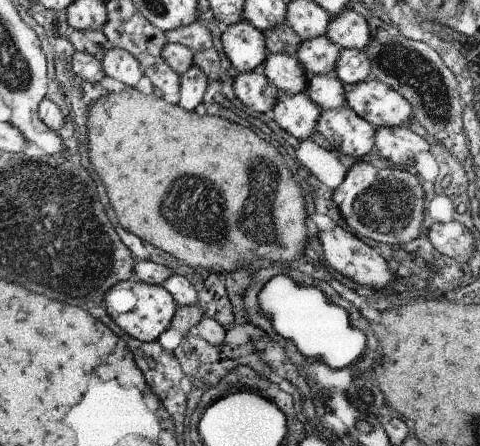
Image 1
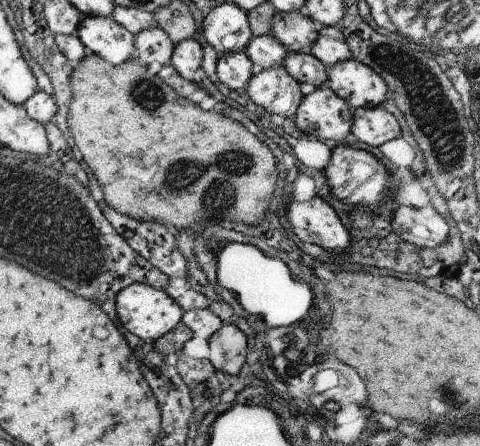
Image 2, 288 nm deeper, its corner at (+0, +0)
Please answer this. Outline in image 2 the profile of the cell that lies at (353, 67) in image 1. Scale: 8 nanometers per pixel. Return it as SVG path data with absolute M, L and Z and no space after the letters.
M319 26L319 38L311 46L311 54L325 64L325 68L333 68L337 62L345 62L351 58L351 50L345 42L345 34L337 26Z

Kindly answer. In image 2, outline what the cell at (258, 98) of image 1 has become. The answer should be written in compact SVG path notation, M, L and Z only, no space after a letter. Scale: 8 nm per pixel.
M241 52L241 54L223 54L217 60L217 78L223 82L229 90L235 92L245 92L249 86L249 80L253 78L253 72L257 68L253 66L251 58Z

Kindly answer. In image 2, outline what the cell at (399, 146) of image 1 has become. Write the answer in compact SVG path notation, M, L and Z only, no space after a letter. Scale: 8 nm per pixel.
M383 106L355 108L351 134L363 144L379 148L399 134L399 126Z

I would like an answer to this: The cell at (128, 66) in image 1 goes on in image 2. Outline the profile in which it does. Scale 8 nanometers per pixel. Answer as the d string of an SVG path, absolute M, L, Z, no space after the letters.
M81 16L81 22L79 22L79 28L77 28L75 36L83 42L83 46L87 46L87 52L101 56L103 60L107 60L113 66L117 66L117 64L121 64L125 60L137 58L137 50L133 46L135 36L125 26L119 26L109 16L107 18L105 16Z

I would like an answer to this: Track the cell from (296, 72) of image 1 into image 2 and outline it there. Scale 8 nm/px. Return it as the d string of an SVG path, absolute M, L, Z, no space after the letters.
M255 36L249 40L245 54L251 58L257 70L269 70L283 66L287 50L275 36Z

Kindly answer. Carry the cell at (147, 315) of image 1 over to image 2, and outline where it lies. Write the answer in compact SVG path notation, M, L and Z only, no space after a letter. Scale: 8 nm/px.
M133 284L133 286L127 286L125 290L121 290L115 298L115 308L117 308L115 316L119 318L119 324L123 324L125 330L129 330L137 338L141 338L145 344L153 344L153 342L161 340L181 320L179 304L175 304L175 300L165 290L157 290L147 284Z

